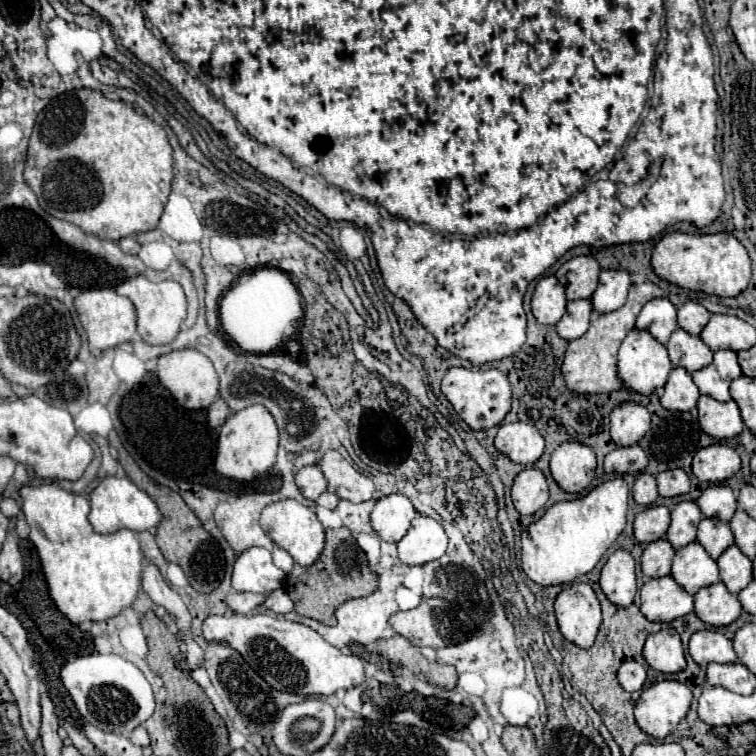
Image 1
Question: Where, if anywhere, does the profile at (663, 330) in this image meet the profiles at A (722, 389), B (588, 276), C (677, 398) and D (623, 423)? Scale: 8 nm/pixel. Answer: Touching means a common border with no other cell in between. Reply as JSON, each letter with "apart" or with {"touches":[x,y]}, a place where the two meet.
{"A":"apart","B":"apart","C":"apart","D":"apart"}

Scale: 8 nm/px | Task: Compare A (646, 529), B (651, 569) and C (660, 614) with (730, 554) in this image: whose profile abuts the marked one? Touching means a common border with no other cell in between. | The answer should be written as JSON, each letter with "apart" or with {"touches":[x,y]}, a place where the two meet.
{"A":"apart","B":"apart","C":"apart"}

